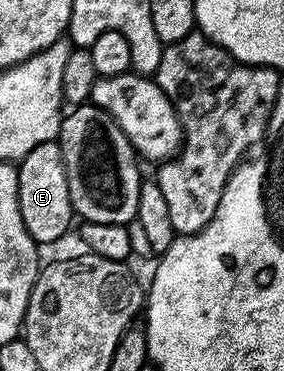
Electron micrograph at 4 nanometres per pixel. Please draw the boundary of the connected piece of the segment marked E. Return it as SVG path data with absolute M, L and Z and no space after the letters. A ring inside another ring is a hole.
M57 141L45 142L28 156L17 163L18 195L20 196L20 216L24 220L24 228L39 244L58 242L70 230L70 221L75 221L76 215L70 203L68 192L68 176L64 168L64 156Z

